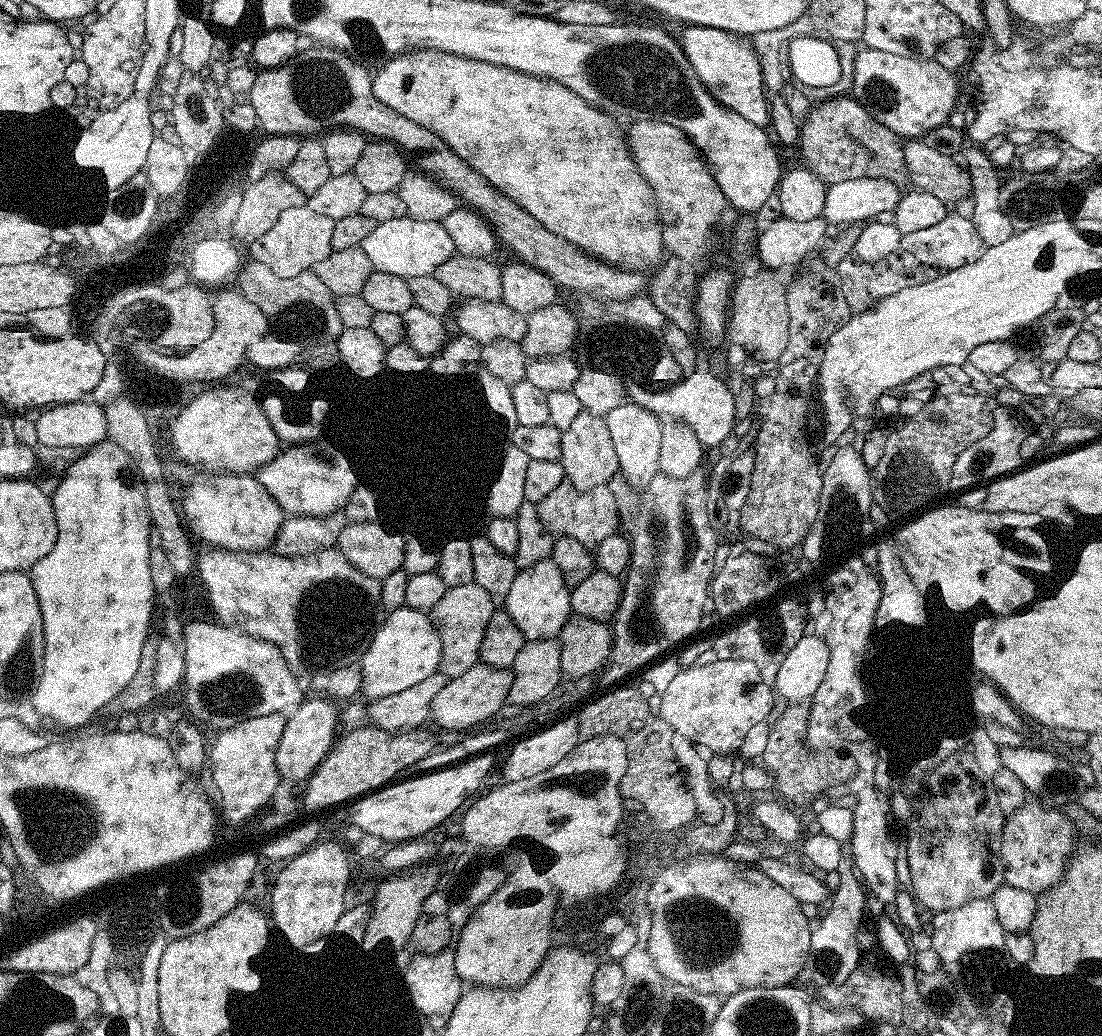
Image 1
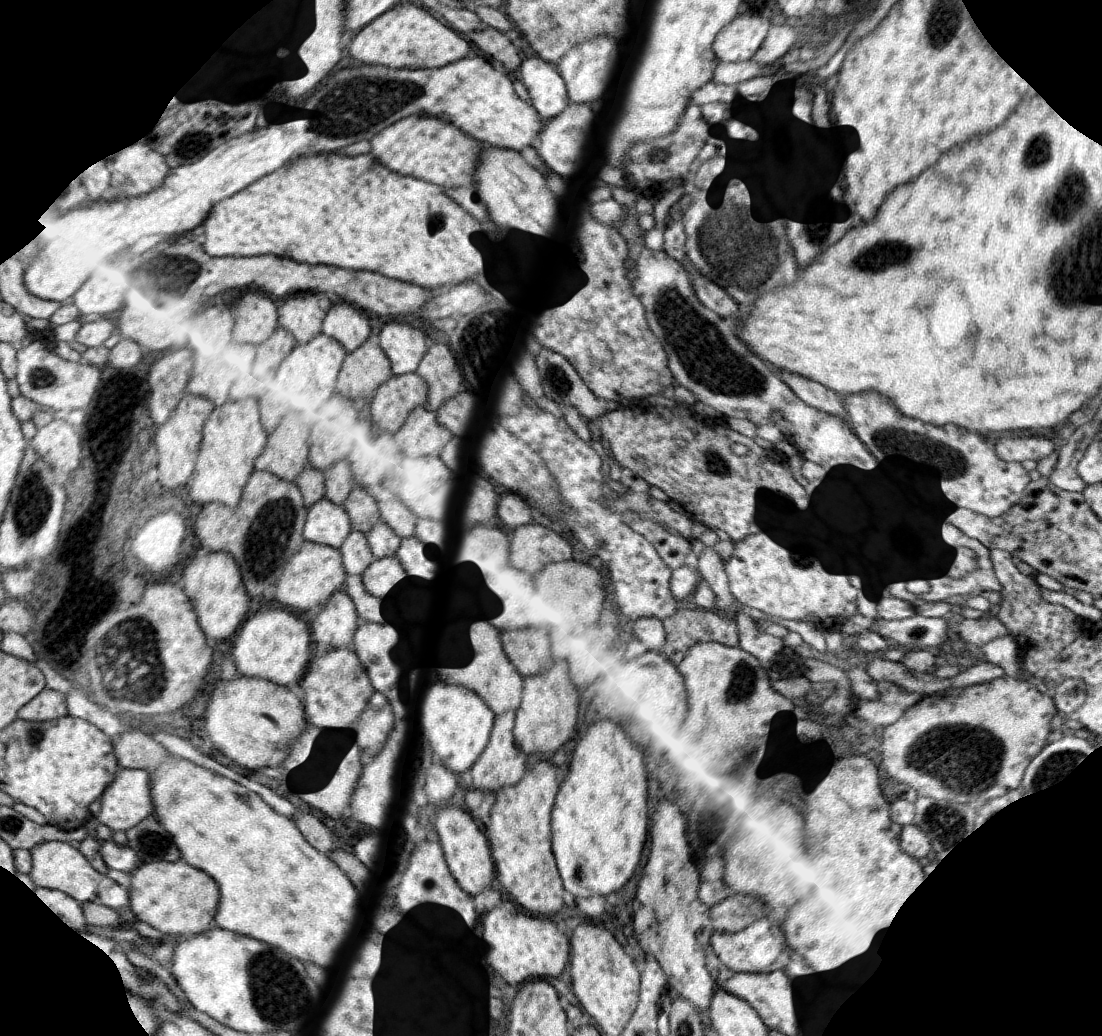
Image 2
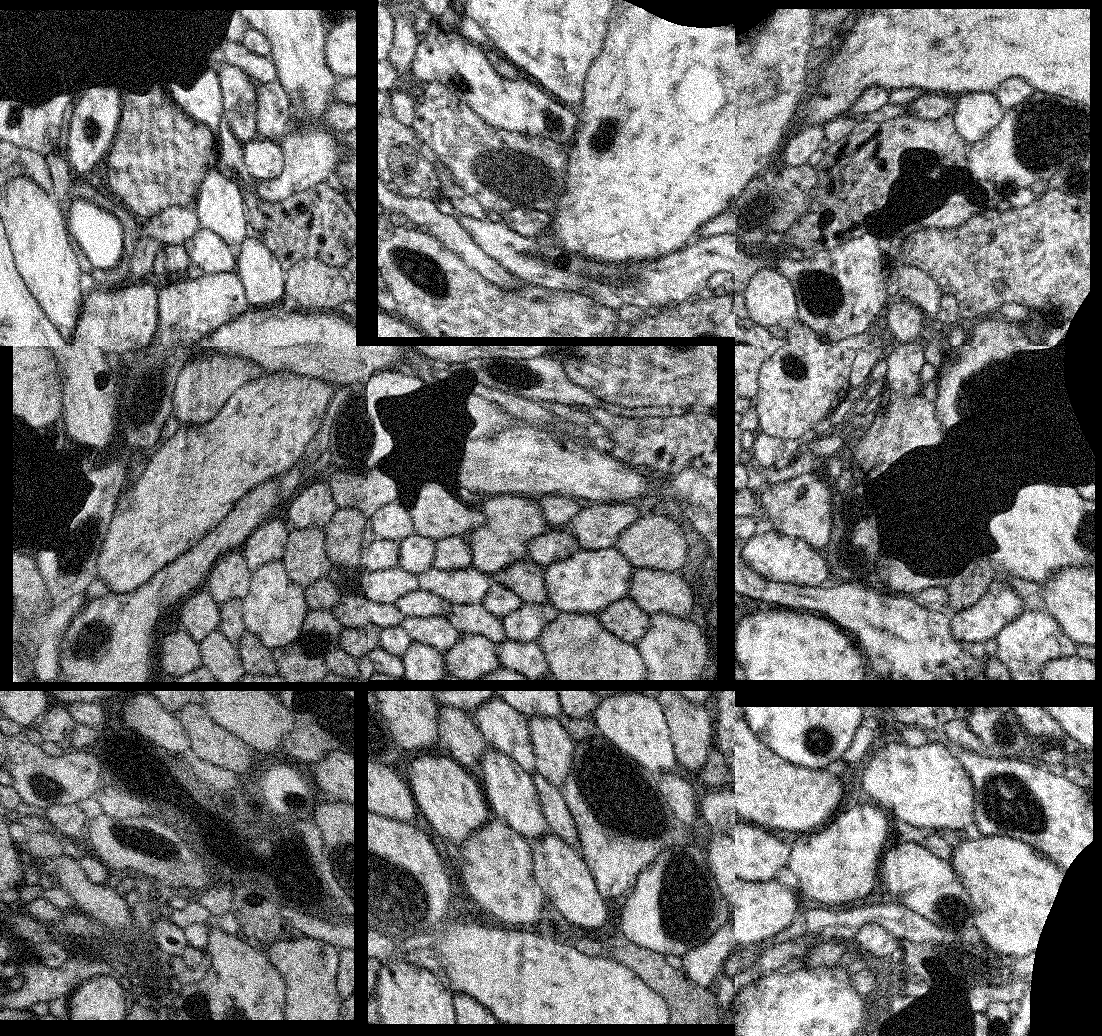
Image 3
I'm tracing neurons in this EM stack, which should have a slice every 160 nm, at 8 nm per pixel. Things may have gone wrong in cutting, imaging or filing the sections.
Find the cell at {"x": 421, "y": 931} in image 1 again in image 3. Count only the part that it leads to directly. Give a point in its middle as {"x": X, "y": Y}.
{"x": 969, "y": 581}

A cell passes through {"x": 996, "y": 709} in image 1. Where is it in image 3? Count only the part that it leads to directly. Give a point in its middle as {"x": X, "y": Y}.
{"x": 800, "y": 145}

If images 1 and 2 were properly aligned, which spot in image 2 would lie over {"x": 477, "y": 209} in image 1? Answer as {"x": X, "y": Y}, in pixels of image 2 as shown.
{"x": 335, "y": 287}

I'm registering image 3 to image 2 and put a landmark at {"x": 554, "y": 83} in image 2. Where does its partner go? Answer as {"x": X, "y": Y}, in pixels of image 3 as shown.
{"x": 210, "y": 238}

